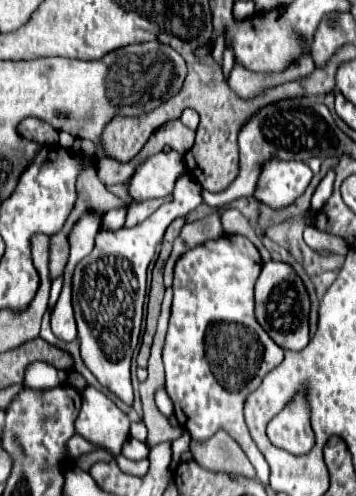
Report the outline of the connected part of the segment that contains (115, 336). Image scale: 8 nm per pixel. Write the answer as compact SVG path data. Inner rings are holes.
M184 174L176 182L172 202L162 204L142 224L120 230L100 228L94 250L74 268L72 308L78 326L80 356L96 380L102 386L106 384L106 388L126 404L132 404L134 398L130 384L130 360L140 340L148 264L152 262L156 246L162 242L168 224L176 216L186 216L202 202L200 192L200 184L190 174Z

